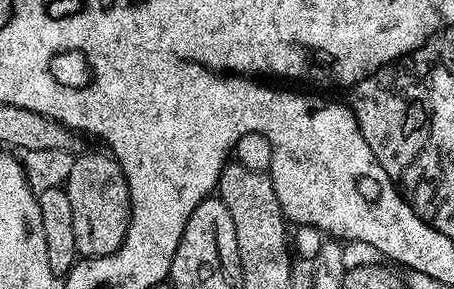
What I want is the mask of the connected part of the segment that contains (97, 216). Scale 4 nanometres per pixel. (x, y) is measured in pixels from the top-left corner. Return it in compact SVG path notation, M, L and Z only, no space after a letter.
M104 151L84 152L74 159L71 174L63 185L63 194L71 202L75 246L82 257L110 256L119 250L129 225L131 198L127 178L112 155Z

